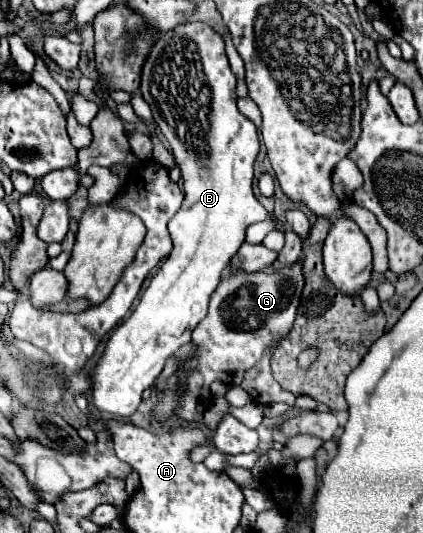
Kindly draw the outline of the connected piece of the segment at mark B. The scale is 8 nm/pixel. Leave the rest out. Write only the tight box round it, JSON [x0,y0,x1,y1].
[91,23,285,417]

